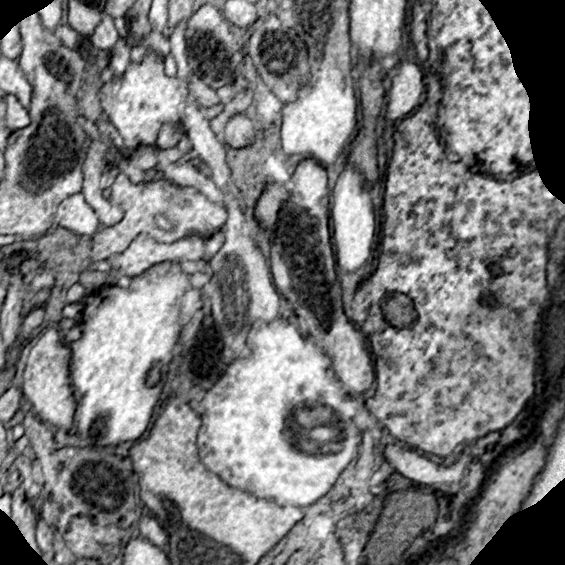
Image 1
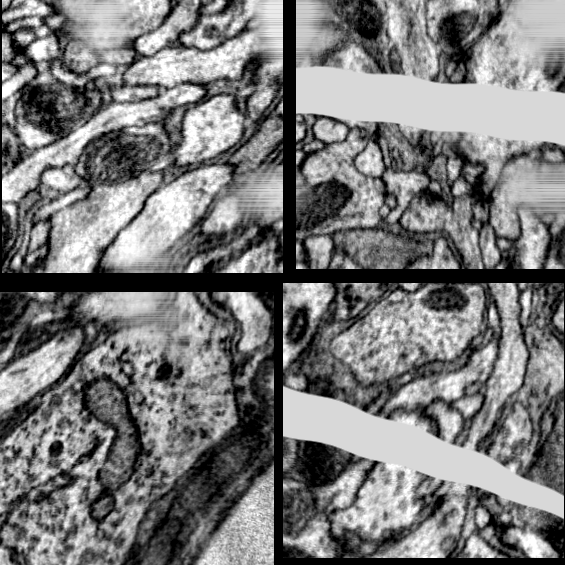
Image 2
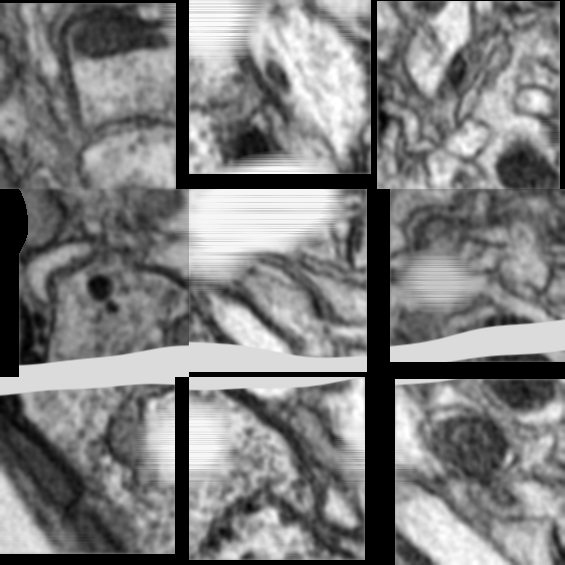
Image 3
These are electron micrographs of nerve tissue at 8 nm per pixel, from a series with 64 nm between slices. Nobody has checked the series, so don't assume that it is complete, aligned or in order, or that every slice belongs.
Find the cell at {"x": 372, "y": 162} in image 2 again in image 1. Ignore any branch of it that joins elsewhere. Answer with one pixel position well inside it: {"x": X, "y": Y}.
{"x": 75, "y": 212}

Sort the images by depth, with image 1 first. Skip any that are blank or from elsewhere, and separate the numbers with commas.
1, 3, 2

